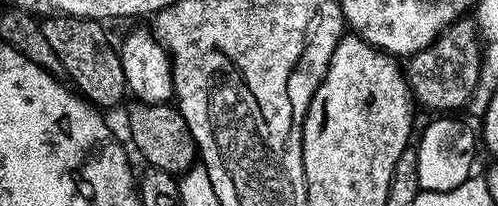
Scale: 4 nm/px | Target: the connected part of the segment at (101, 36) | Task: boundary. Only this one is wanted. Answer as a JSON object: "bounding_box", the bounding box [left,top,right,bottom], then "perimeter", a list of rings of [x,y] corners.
{"bounding_box":[43,16,126,110],"perimeter":[[[54,16],[43,21],[46,42],[58,54],[64,76],[78,89],[85,100],[101,110],[109,110],[126,96],[124,71],[117,45],[108,41],[108,32],[99,20],[83,20],[77,16]]]}

